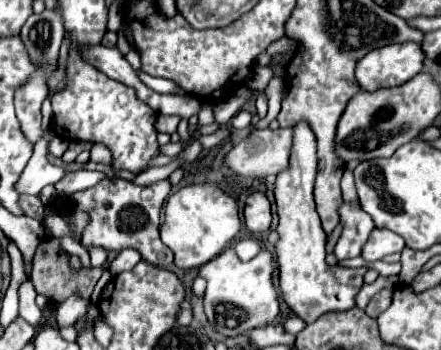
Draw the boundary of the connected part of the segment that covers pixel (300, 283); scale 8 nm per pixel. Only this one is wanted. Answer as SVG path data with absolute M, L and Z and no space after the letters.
M307 123L293 125L293 147L289 167L277 173L275 179L275 203L279 215L279 241L275 245L277 265L279 265L279 287L283 299L295 315L305 323L313 323L319 315L329 311L347 311L355 305L355 295L363 285L363 275L367 269L349 267L329 267L325 263L325 231L315 211L313 201L313 181L317 173L317 139Z

